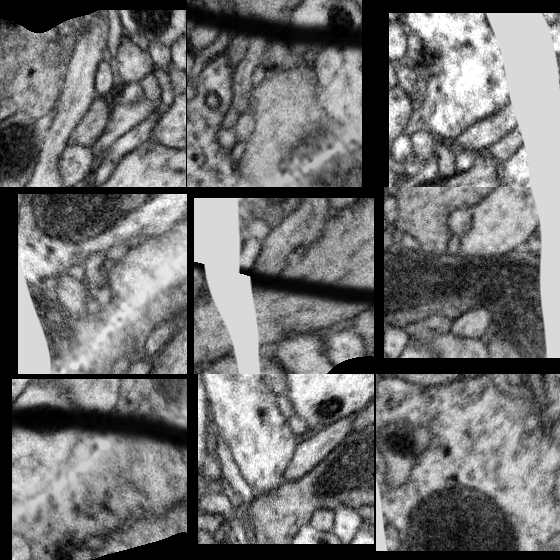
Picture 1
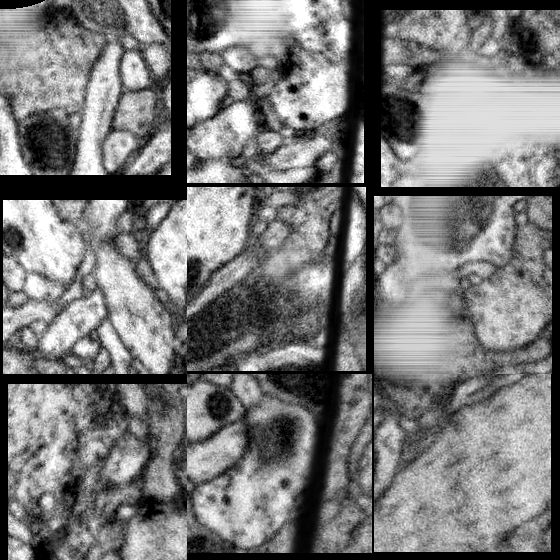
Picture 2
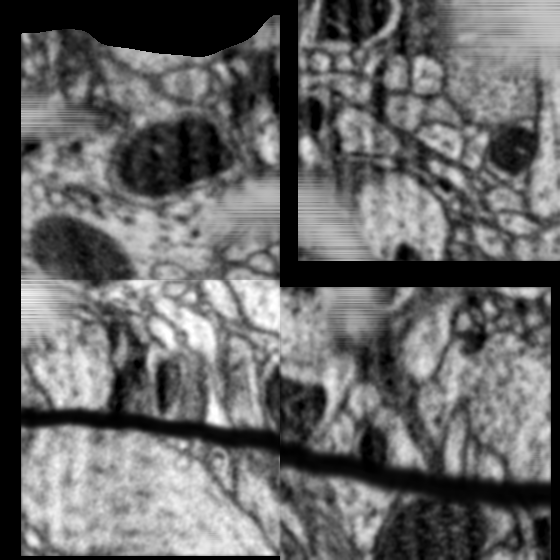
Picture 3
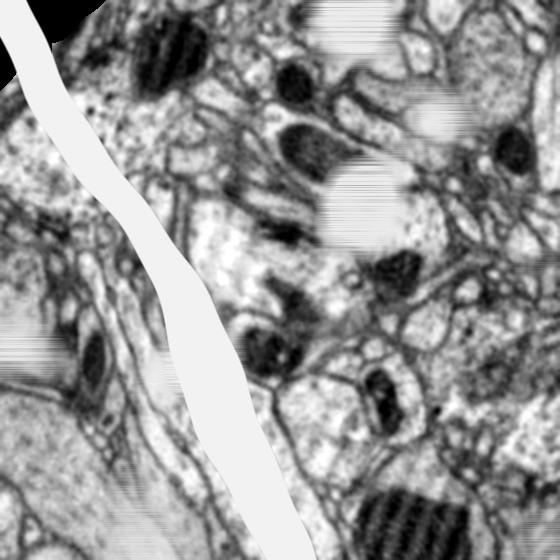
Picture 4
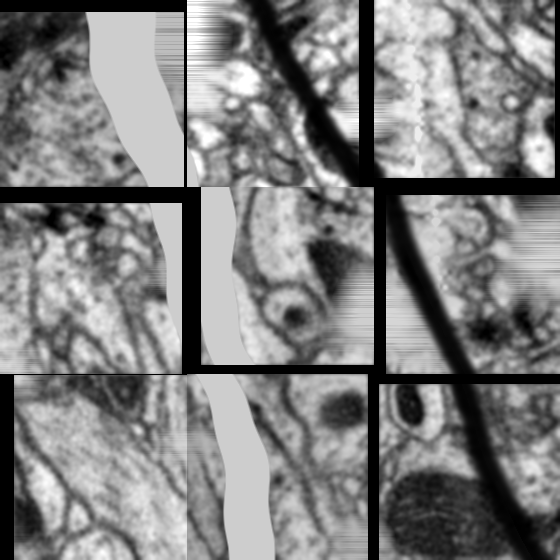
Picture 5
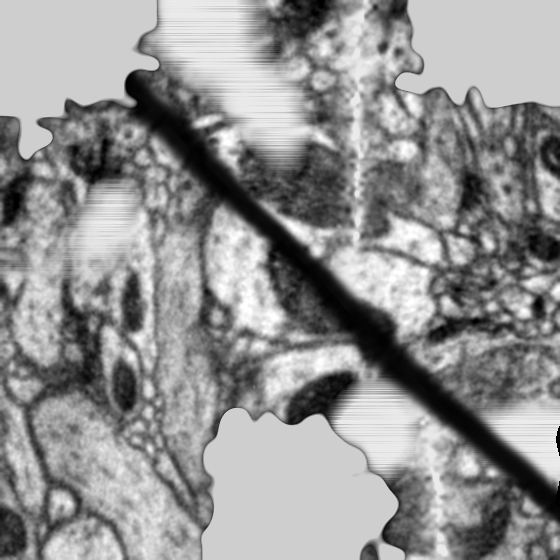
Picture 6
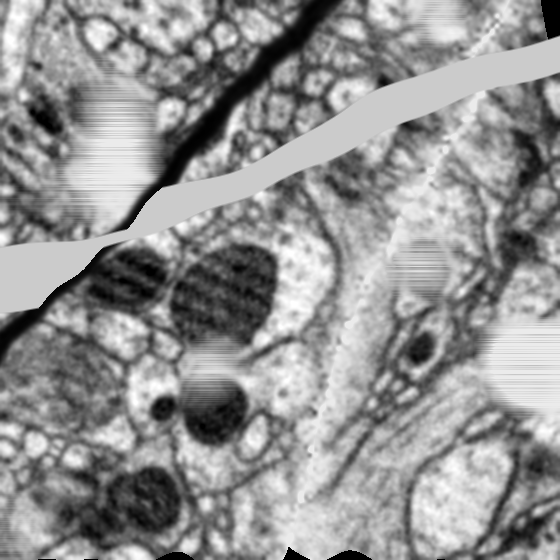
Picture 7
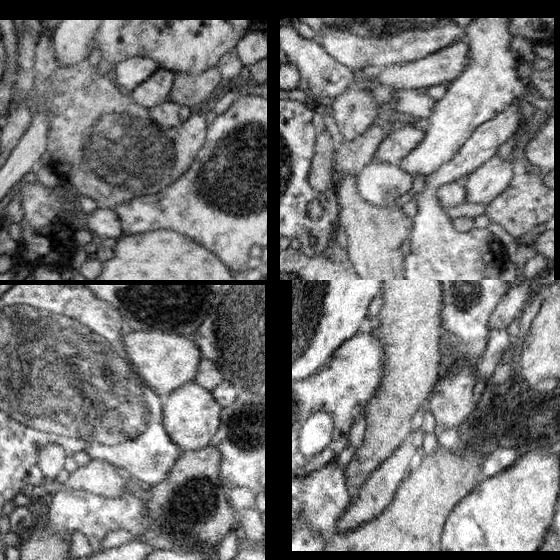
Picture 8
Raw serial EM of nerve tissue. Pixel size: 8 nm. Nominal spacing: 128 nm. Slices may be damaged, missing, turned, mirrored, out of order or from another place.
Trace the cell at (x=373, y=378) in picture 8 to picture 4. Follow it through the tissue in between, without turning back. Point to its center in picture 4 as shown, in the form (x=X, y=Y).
(x=325, y=416)

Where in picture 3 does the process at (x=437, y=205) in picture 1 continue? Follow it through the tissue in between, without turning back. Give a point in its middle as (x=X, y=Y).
(x=254, y=240)

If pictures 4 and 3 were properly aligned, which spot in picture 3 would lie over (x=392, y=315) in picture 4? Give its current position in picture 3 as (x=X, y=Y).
(x=379, y=361)

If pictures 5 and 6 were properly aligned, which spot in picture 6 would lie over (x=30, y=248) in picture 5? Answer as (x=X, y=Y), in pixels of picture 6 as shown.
(x=67, y=218)

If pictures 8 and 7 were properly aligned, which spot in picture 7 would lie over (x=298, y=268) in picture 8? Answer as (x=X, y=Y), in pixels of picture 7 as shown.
(x=257, y=241)

